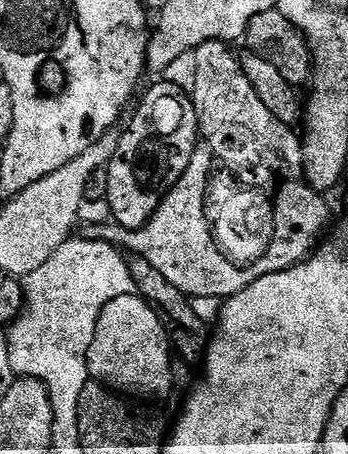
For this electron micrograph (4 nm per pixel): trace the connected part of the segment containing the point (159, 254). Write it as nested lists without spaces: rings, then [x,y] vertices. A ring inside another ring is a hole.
[[[205,145],[196,147],[193,161],[189,161],[189,169],[185,169],[177,185],[173,185],[171,192],[161,201],[151,220],[141,229],[119,233],[113,243],[124,252],[131,251],[127,253],[149,261],[149,265],[153,265],[153,269],[157,269],[157,273],[161,273],[161,277],[169,281],[169,285],[181,289],[181,293],[188,297],[219,298],[226,301],[253,285],[253,281],[269,273],[288,271],[295,264],[302,263],[324,238],[323,230],[331,219],[331,207],[323,200],[326,198],[320,192],[308,187],[306,182],[298,178],[280,182],[277,193],[279,231],[273,248],[274,257],[254,271],[232,270],[228,263],[219,259],[219,255],[215,255],[215,247],[211,247],[211,239],[207,239],[207,227],[203,227],[203,191],[205,185],[209,185],[212,170],[213,156],[210,149]]]

